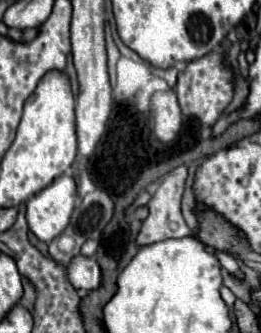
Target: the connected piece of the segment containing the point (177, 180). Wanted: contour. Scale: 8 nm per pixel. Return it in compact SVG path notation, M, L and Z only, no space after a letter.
M177 167L171 177L163 179L147 203L149 215L141 225L141 231L135 239L139 247L151 245L169 237L189 237L191 229L185 225L181 215L181 197L187 177L187 167Z

